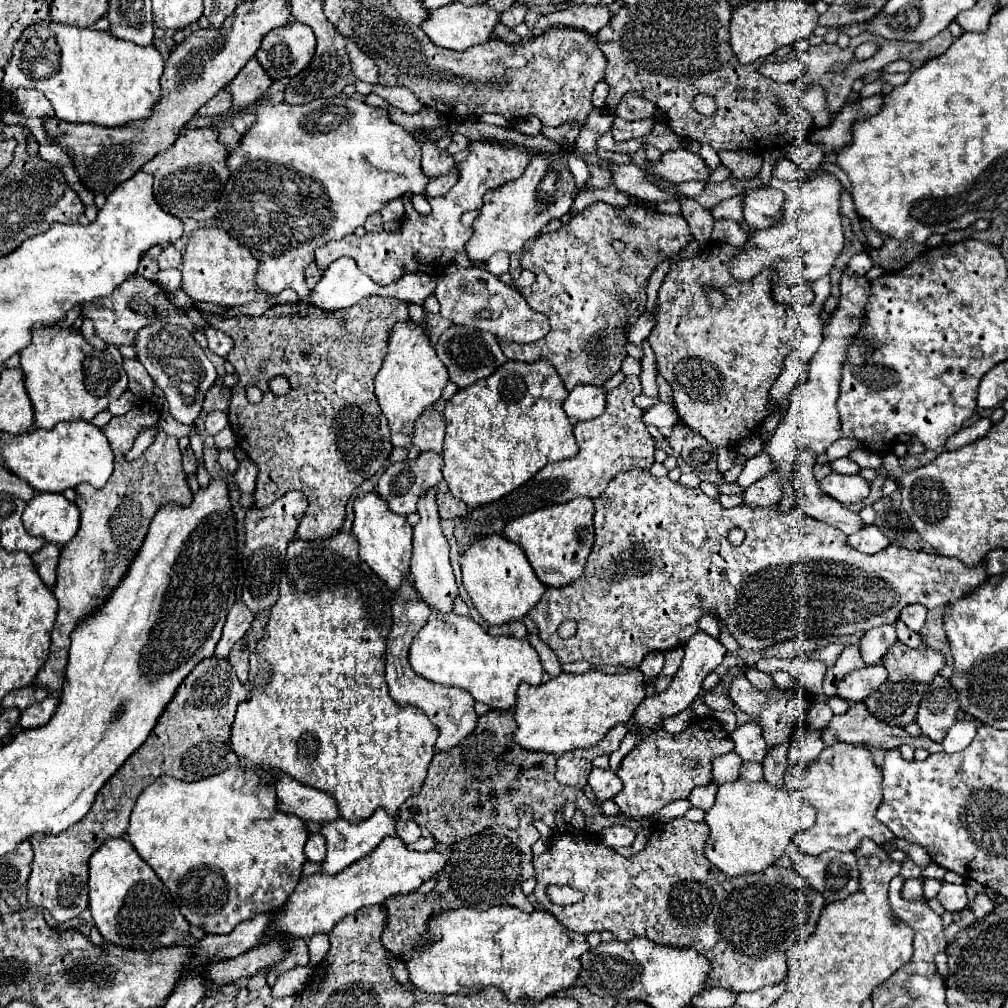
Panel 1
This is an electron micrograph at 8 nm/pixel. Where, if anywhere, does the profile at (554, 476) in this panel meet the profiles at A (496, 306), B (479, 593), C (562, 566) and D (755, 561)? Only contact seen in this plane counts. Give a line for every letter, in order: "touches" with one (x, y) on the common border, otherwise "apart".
A: apart
B: touches (479, 538)
C: touches (544, 507)
D: touches (615, 475)

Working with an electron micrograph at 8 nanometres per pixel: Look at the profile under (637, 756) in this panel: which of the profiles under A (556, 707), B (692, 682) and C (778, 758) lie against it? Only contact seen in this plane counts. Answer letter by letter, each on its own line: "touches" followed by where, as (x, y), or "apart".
A: apart
B: touches (653, 730)
C: apart

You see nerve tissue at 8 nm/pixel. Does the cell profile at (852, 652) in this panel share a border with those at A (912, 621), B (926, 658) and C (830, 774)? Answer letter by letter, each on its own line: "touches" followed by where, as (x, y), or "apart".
A: apart
B: apart
C: apart

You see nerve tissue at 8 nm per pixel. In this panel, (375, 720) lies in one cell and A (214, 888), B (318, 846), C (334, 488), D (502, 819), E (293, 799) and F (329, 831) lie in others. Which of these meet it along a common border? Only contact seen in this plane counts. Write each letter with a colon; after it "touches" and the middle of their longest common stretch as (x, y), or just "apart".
A: touches (258, 765)
B: apart
C: touches (317, 538)
D: touches (421, 784)
E: touches (314, 788)
F: touches (369, 817)

